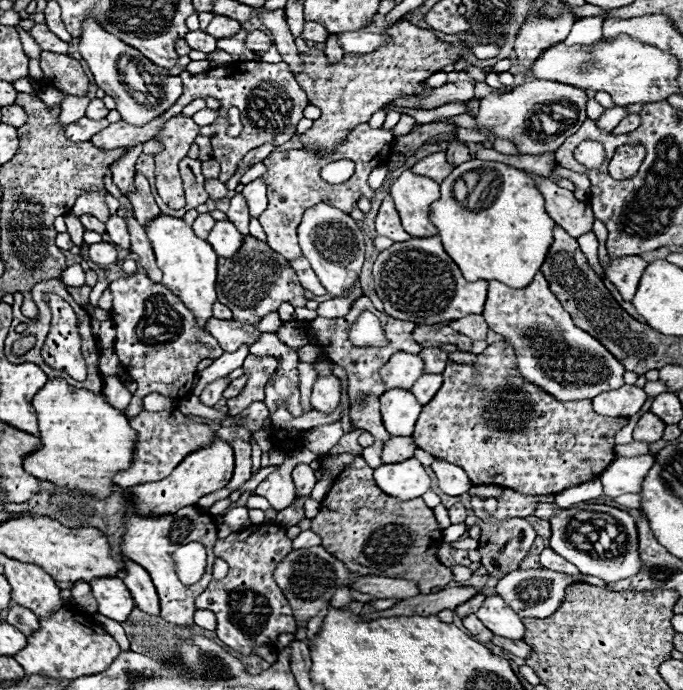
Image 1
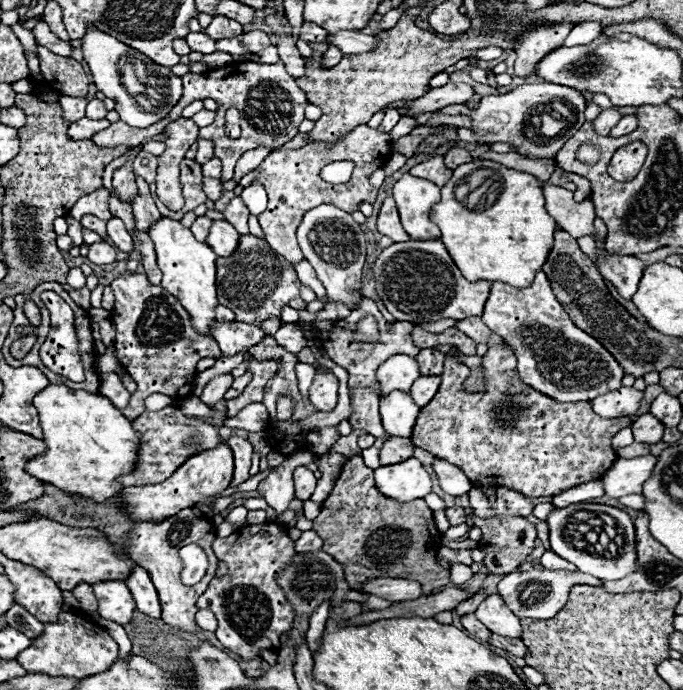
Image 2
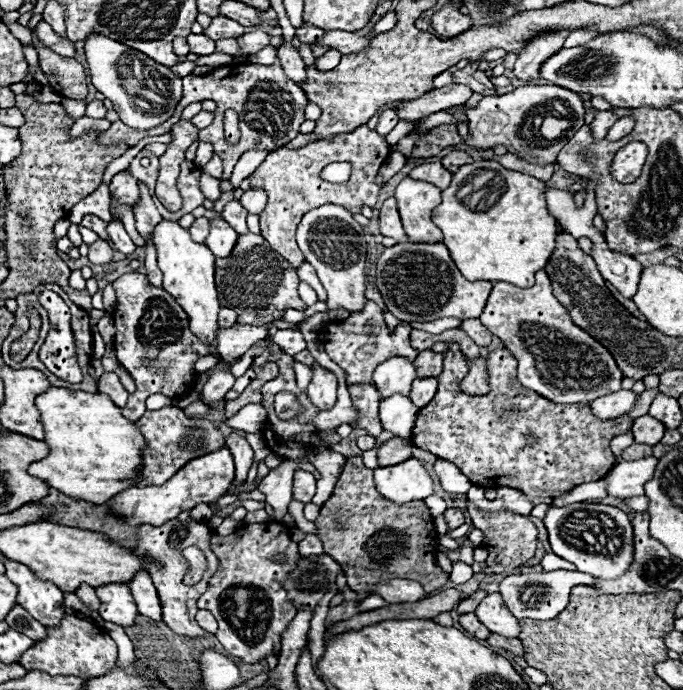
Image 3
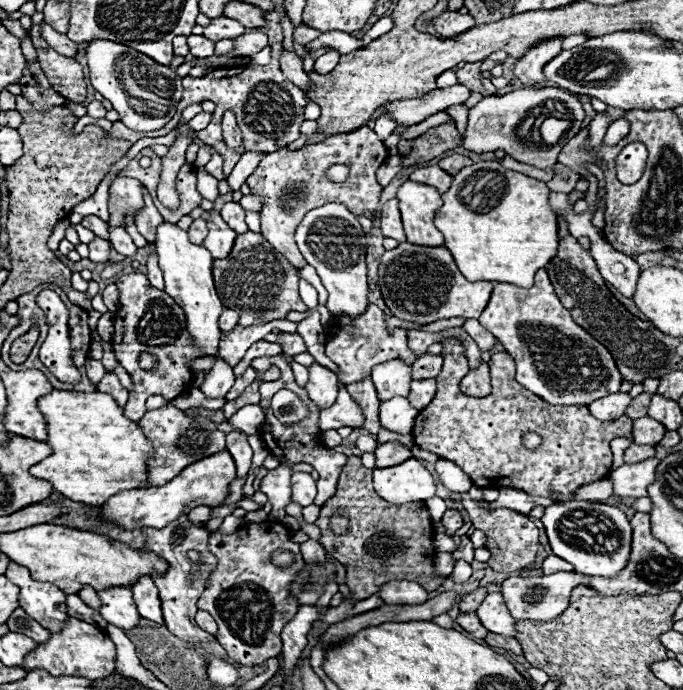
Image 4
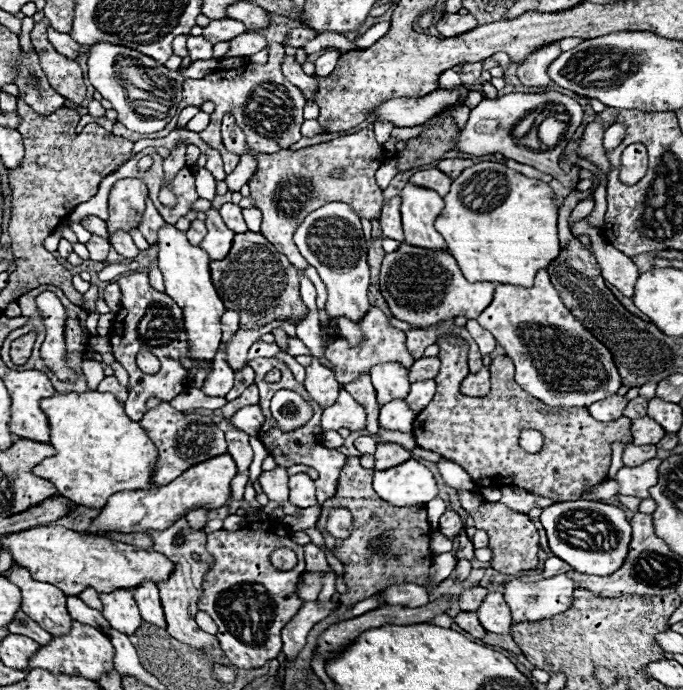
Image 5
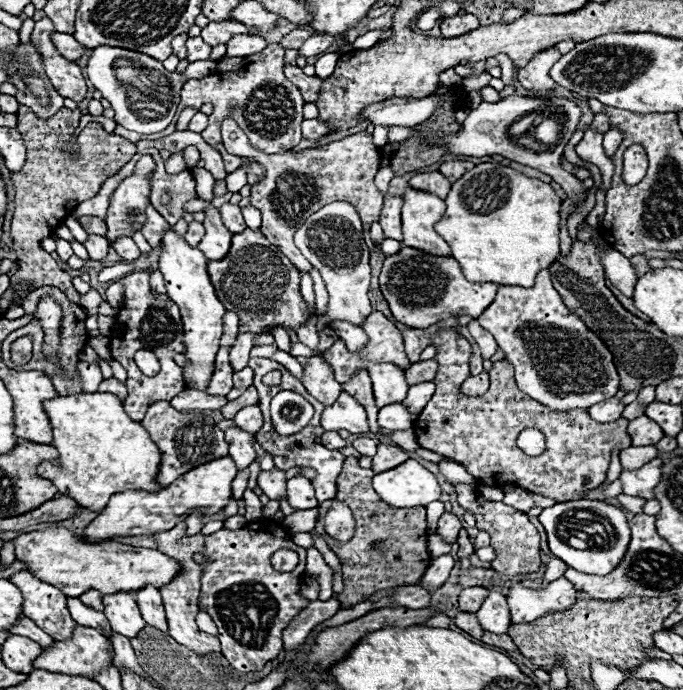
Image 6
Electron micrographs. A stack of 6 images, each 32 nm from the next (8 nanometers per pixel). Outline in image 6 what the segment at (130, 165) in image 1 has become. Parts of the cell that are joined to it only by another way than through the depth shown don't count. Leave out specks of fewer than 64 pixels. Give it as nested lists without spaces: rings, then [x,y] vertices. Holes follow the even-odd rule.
[[[144,155],[136,163],[134,175],[116,188],[106,216],[106,224],[108,224],[106,238],[110,240],[110,244],[118,236],[132,238],[134,232],[142,230],[142,224],[146,222],[146,208],[150,202],[149,176],[154,169],[153,157]]]

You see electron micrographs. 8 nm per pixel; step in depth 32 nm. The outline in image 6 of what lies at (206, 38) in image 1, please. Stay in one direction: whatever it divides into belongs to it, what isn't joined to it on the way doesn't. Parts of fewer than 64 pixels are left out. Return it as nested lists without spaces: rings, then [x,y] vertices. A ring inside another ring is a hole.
[[[196,36],[196,38],[188,38],[188,56],[186,56],[186,60],[188,60],[188,62],[208,60],[210,50],[212,50],[212,48],[210,48],[200,36]]]

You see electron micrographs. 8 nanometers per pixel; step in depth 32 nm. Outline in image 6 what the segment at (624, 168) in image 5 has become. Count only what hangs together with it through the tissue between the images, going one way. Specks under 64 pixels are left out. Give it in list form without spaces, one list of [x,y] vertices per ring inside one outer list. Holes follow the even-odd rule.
[[[636,144],[625,150],[622,179],[626,184],[638,184],[646,175],[647,167],[648,158],[642,146]]]

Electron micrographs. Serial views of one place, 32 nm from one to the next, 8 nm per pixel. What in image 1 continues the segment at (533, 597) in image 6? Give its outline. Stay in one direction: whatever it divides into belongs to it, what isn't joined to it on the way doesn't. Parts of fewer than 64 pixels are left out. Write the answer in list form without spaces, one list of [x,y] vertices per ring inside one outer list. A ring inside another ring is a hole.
[[[532,568],[532,570],[514,570],[510,574],[506,574],[504,578],[500,578],[500,582],[496,584],[496,592],[498,596],[502,596],[506,600],[506,604],[510,604],[510,608],[520,616],[520,618],[546,618],[552,616],[556,612],[556,608],[562,606],[562,600],[566,600],[566,588],[570,584],[576,582],[588,582],[588,584],[596,584],[596,586],[606,586],[604,580],[580,574],[578,578],[572,578],[568,574],[562,572],[554,572],[554,570],[546,570],[546,568]],[[530,592],[538,592],[536,598],[532,598]]]

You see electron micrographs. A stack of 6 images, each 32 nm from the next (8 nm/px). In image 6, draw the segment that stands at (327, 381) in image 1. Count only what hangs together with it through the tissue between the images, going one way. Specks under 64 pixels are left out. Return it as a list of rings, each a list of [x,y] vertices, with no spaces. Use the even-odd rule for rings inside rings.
[[[308,358],[308,362],[302,366],[302,384],[308,390],[310,396],[314,396],[316,400],[320,400],[324,406],[334,404],[334,400],[340,396],[342,388],[334,378],[334,370],[332,366],[320,358]]]

